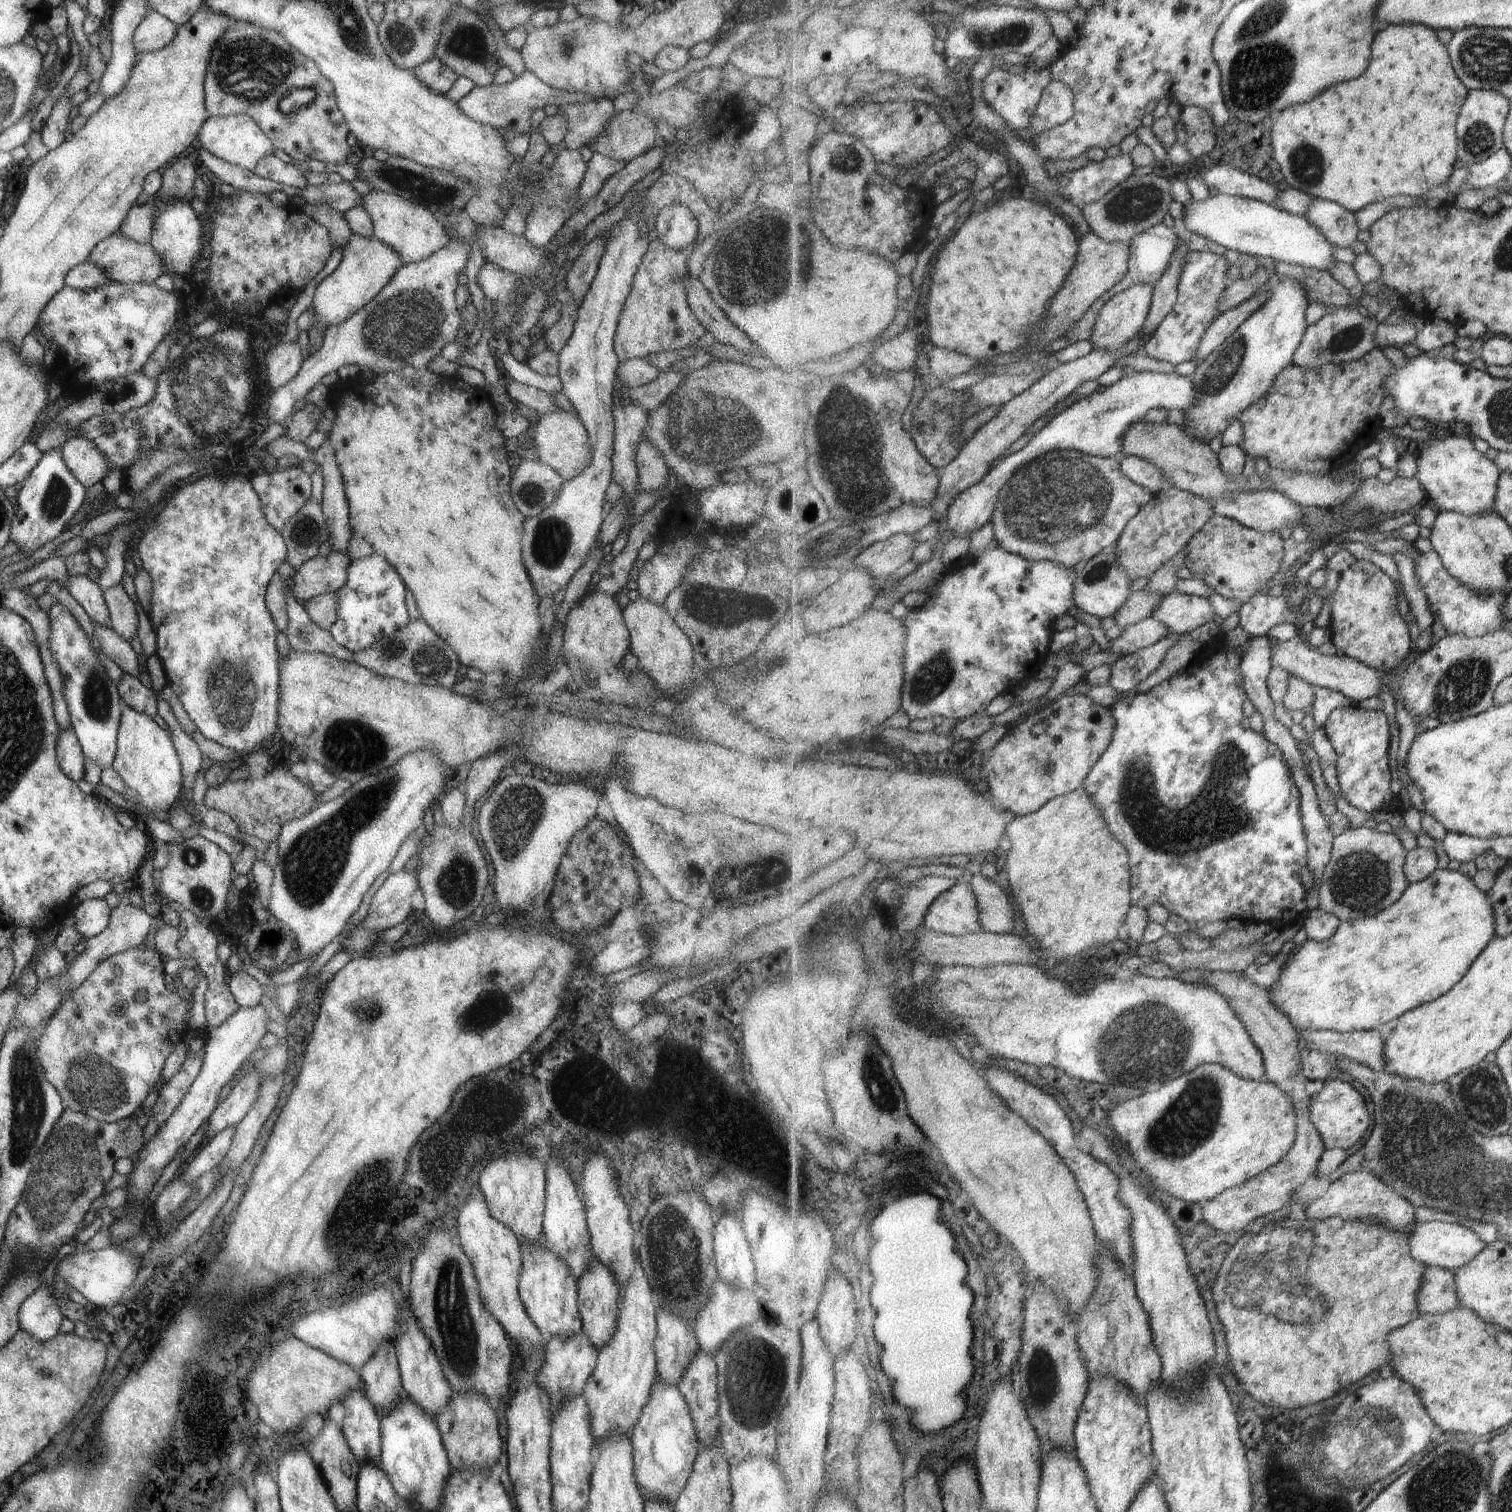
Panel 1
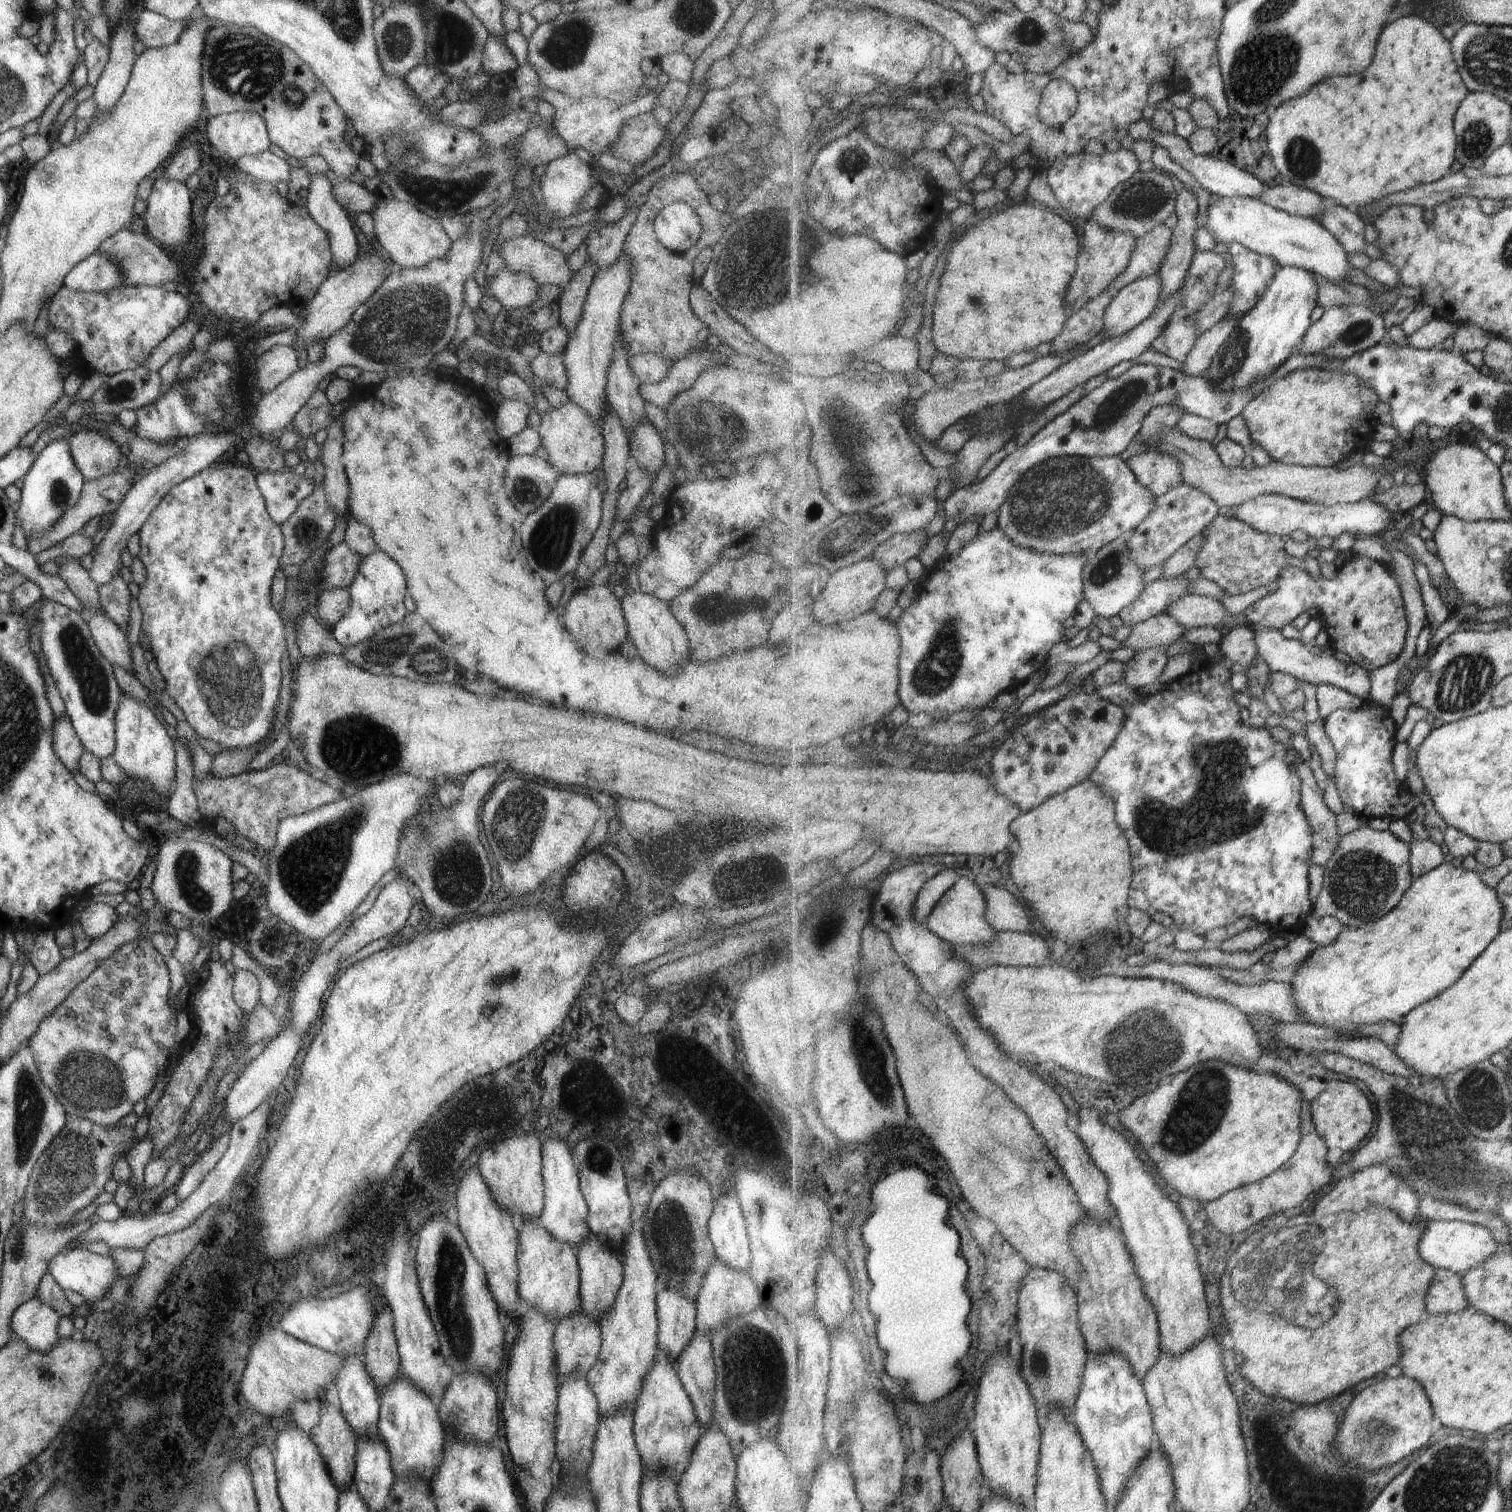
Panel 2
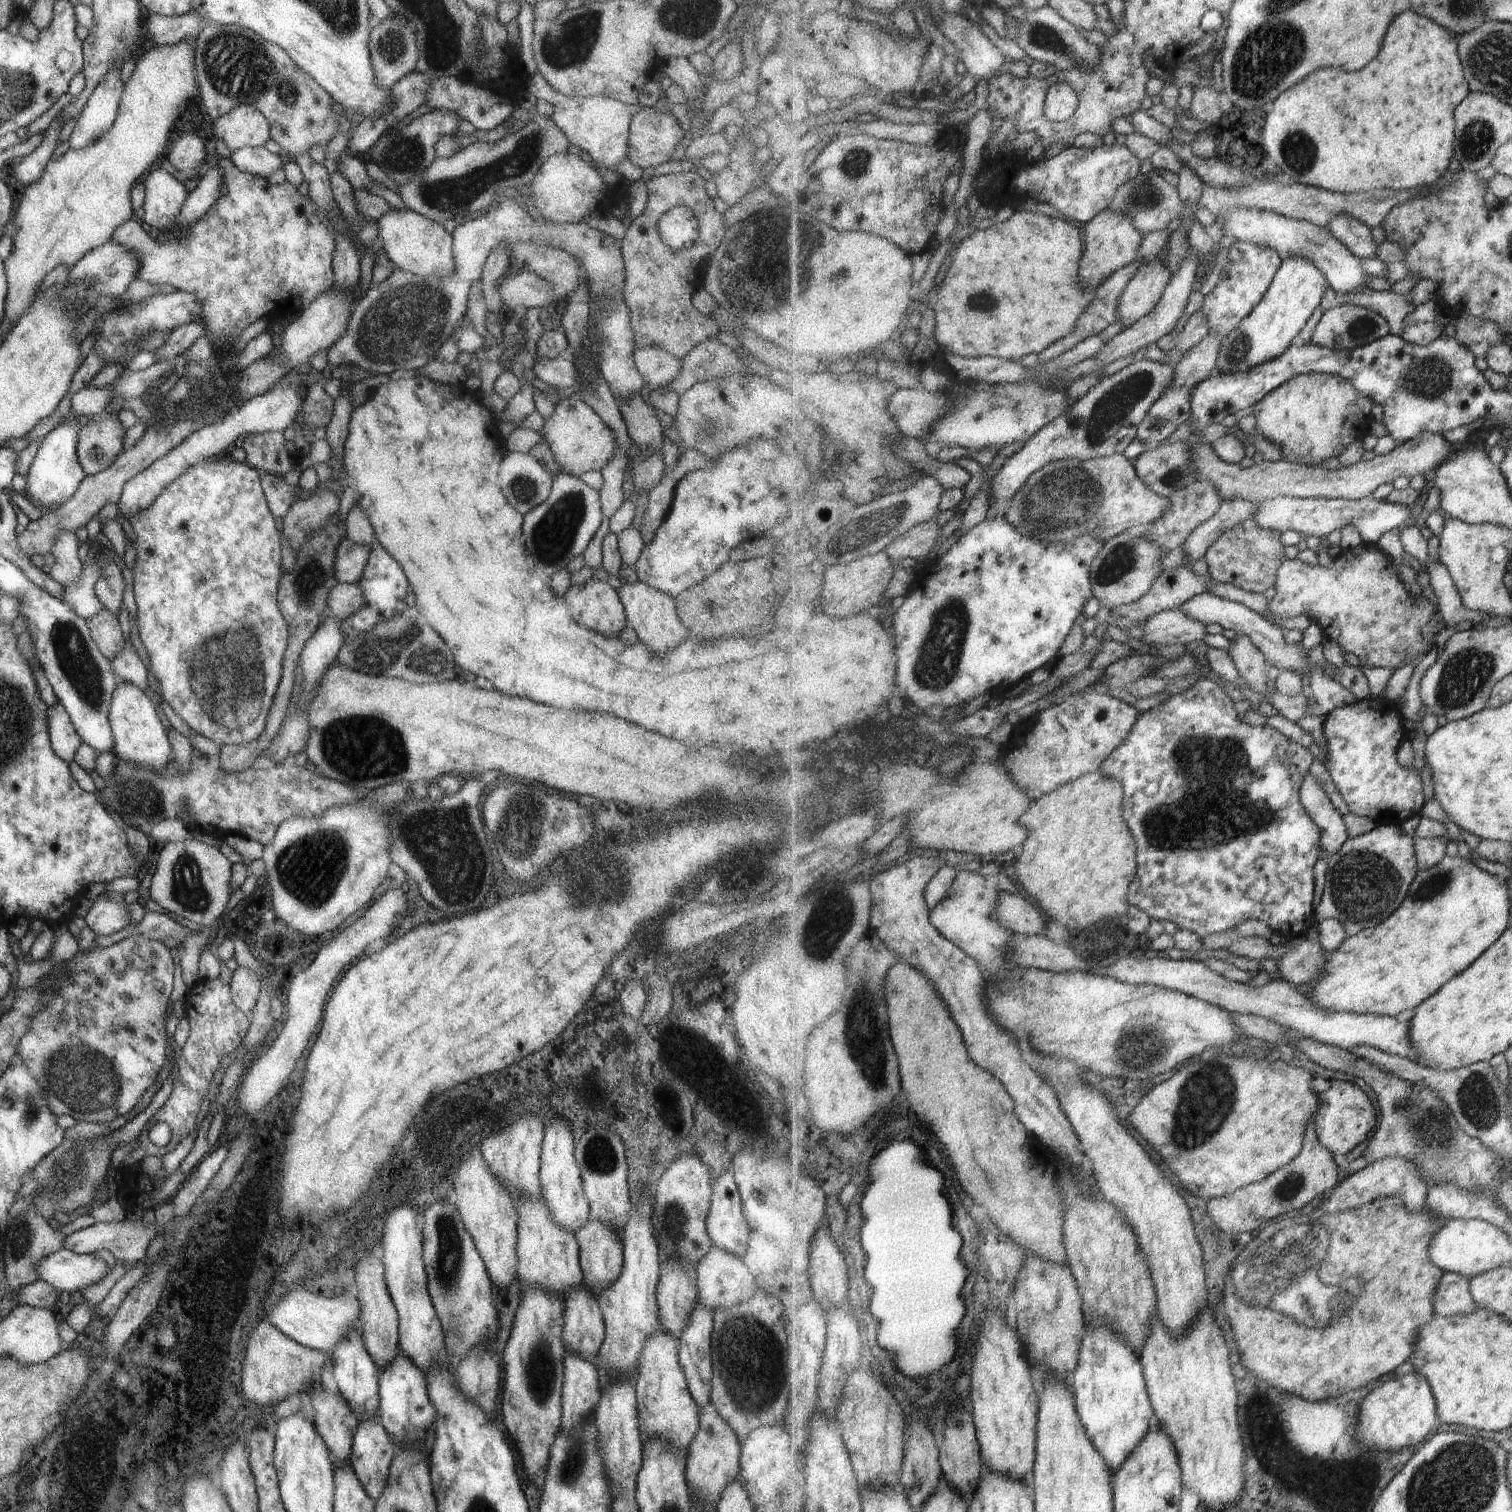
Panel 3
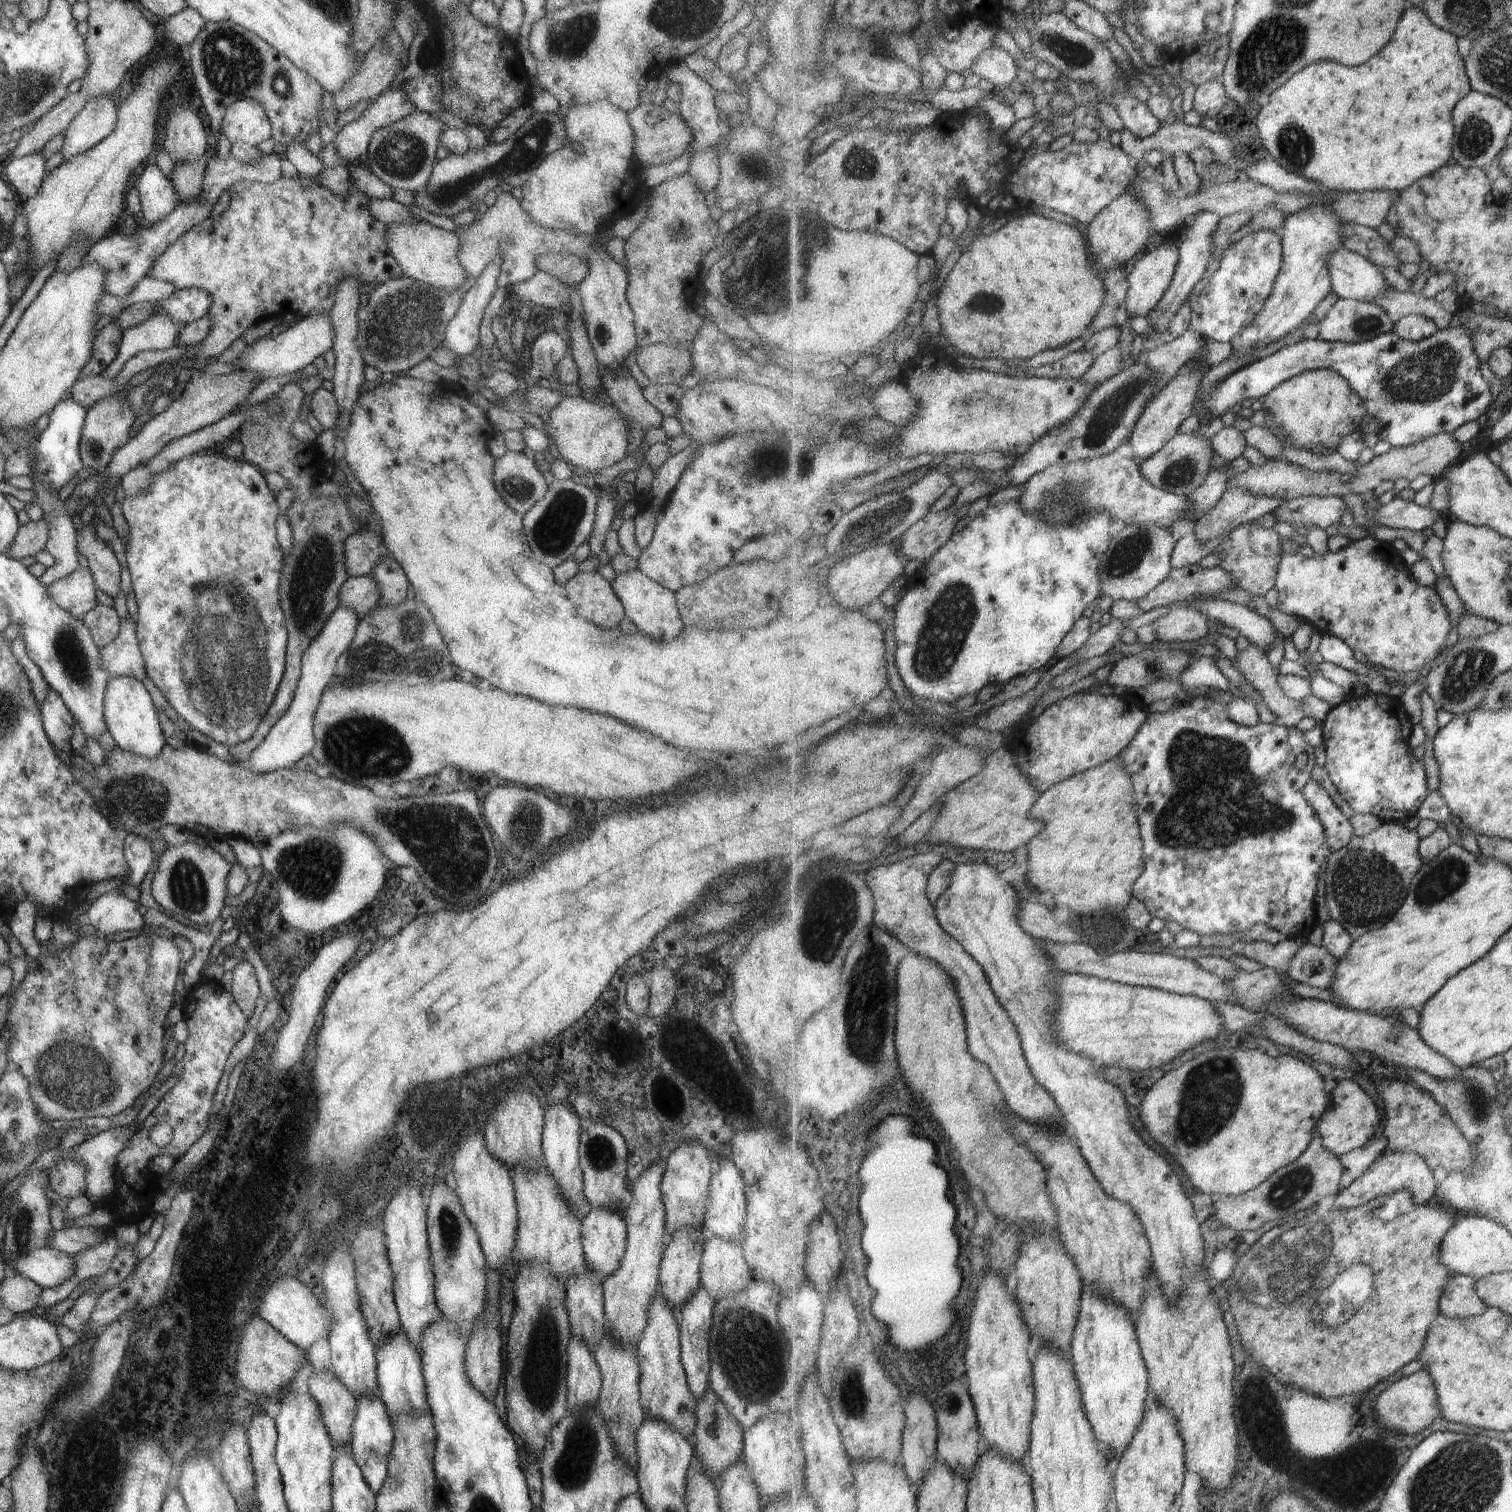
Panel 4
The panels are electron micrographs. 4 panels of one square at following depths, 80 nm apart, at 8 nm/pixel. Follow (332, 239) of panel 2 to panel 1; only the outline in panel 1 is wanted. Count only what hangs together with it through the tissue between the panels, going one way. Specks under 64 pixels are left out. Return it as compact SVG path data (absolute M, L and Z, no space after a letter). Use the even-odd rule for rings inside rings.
M311 204L311 206L312 215L310 217L327 230L333 248L345 248L352 233L343 218L343 213L337 212L335 208L330 208L327 204Z

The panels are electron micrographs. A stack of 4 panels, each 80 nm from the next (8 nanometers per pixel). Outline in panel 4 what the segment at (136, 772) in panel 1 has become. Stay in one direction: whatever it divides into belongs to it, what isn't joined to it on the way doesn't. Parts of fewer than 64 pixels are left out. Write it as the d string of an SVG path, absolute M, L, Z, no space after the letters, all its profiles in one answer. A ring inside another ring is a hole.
M113 676L107 680L107 686L103 690L103 720L111 738L115 741L115 746L119 746L121 750L145 758L153 758L159 754L159 750L166 743L157 713L149 694L139 680L131 676Z

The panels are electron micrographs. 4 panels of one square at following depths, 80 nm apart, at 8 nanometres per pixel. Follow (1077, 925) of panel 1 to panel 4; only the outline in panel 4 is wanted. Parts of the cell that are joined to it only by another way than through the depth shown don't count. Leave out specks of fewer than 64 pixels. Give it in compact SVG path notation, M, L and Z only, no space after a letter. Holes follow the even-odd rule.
M1118 757L1109 760L1102 766L1089 769L1086 772L1075 774L1072 778L1059 782L1056 786L1051 786L1048 792L1043 792L1039 800L1034 806L1034 810L1031 810L1031 818L1039 820L1045 824L1043 832L1031 840L1028 845L1028 870L1026 873L1027 884L1032 890L1041 892L1053 892L1054 904L1057 907L1069 908L1071 912L1079 914L1080 916L1089 916L1097 910L1107 910L1109 906L1111 908L1123 908L1124 910L1129 905L1133 894L1133 886L1137 883L1137 880L1143 875L1145 870L1145 860L1143 854L1143 836L1141 836L1141 828L1139 828L1139 808L1137 808L1137 802L1135 802L1135 788L1133 788L1133 778L1131 774L1125 770L1125 766L1121 764L1121 760Z

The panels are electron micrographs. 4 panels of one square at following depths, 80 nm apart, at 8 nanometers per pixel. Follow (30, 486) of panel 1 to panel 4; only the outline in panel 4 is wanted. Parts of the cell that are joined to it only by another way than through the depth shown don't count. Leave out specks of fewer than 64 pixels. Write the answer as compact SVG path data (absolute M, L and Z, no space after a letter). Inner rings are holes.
M73 396L61 398L47 414L49 422L35 440L35 476L55 492L67 484L82 468L79 457L79 438L86 412L87 408L77 404Z

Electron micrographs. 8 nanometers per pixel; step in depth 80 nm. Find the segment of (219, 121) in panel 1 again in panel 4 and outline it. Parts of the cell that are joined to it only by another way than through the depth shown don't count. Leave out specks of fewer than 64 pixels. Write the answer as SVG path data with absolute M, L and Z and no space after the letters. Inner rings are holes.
M241 98L229 104L223 110L220 131L229 143L239 140L255 147L271 137L269 118L253 98Z

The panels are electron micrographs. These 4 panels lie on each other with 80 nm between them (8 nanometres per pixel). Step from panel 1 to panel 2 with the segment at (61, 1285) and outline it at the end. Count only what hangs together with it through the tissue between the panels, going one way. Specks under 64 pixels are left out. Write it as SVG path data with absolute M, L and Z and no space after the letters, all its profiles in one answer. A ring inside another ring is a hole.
M33 1295L13 1311L9 1326L13 1339L21 1339L31 1350L44 1353L57 1344L59 1320L50 1306Z

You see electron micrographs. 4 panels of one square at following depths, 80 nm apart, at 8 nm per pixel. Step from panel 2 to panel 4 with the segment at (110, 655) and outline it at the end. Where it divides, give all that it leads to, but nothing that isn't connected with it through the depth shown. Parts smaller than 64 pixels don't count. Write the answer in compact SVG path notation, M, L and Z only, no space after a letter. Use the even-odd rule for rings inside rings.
M99 603L80 618L97 649L109 644L119 632L120 619L113 607Z

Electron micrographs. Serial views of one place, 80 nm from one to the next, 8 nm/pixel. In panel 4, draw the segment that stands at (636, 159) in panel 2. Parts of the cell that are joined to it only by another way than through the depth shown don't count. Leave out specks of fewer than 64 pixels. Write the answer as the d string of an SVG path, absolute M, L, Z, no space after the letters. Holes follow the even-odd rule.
M651 102L637 104L627 112L627 122L633 130L633 154L645 167L663 165L677 159L692 142L690 129L676 116L665 110L662 105Z

